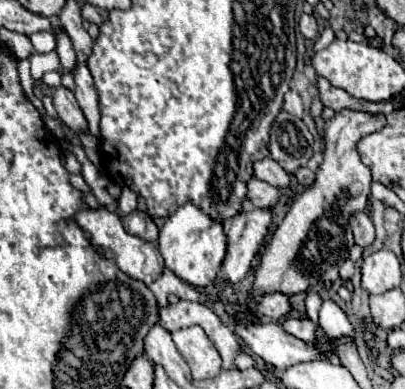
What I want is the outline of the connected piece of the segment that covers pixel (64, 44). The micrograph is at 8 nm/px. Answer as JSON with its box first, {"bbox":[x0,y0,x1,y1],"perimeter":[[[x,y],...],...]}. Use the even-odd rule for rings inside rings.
{"bbox":[53,23,77,71],"perimeter":[[[53,23],[53,31],[57,35],[57,55],[59,55],[61,67],[71,71],[71,67],[75,67],[75,63],[77,63],[77,57],[75,57],[75,51],[73,51],[73,43],[71,43],[67,31],[59,23]]]}

